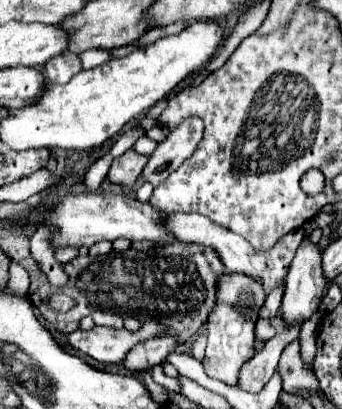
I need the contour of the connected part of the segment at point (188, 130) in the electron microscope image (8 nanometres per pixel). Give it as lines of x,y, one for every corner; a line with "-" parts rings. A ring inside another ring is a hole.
186,118
180,126
176,126
176,130
172,130
170,136
152,152
150,162
142,172
144,180
154,186
162,184
186,158
194,154
198,142
202,140
202,130
204,124
200,118

